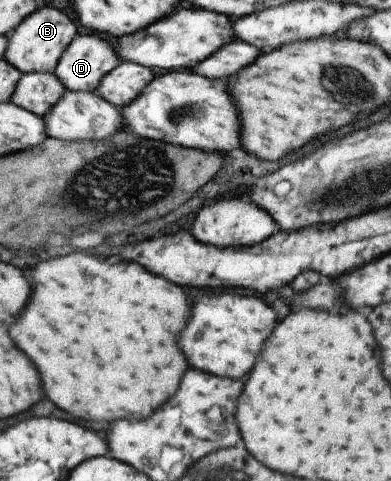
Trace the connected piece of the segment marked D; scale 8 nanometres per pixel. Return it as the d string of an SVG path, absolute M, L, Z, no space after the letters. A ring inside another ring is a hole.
M77 34L52 71L68 91L94 93L103 76L121 63L115 48L96 34Z

